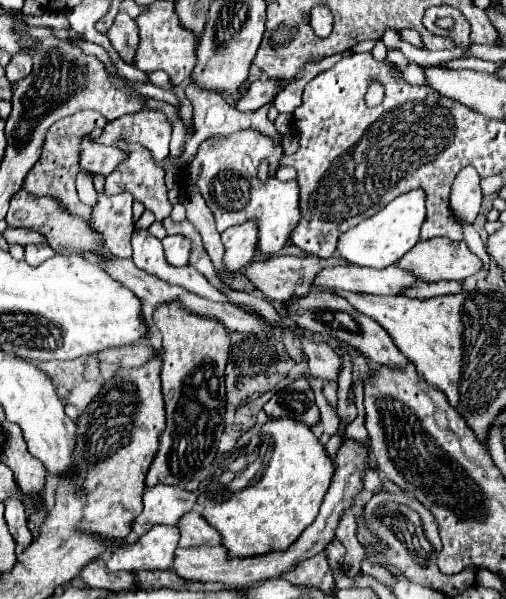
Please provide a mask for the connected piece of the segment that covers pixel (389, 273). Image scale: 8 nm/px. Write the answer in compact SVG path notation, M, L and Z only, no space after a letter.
M335 266L325 268L315 276L319 290L349 290L367 294L403 294L419 278L413 272L389 266L383 270L363 266Z

